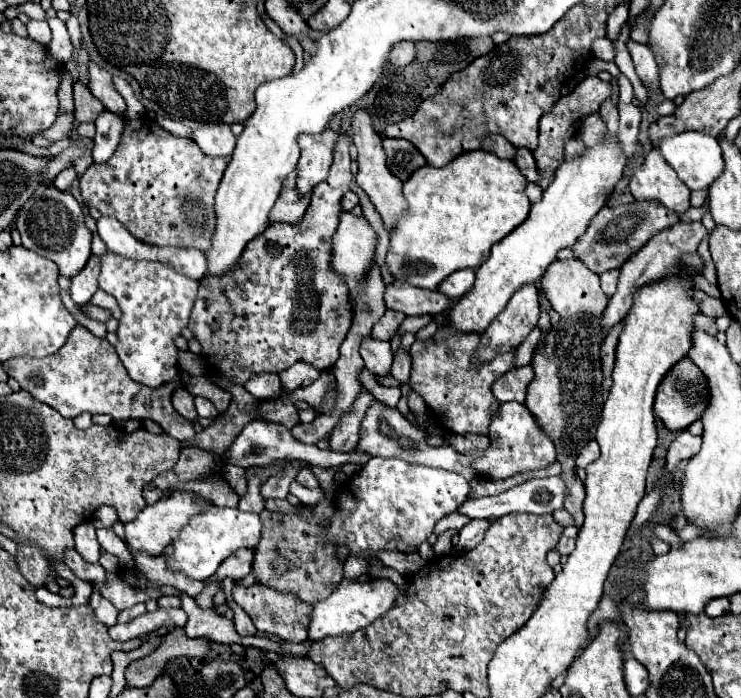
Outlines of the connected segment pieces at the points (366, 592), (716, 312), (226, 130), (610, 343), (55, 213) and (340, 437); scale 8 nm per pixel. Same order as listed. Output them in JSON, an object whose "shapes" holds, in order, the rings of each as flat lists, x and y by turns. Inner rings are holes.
{"shapes":[[[343,577,343,581,335,587,335,591,329,597,325,597,323,601,313,605,313,611,309,615,311,621,309,621,309,627,307,627,309,639,319,641,327,635,353,633,357,629,371,625,375,619,385,615,387,609,393,607,397,593,399,593,397,587,387,579,371,579,371,581,365,581,365,583,359,583,359,581,349,581,349,579]],[[695,291,695,299,701,303,701,311,709,317,721,317,725,315,725,305,721,303,721,299,715,299,715,297,709,297,707,293,703,291]],[[225,123,215,125,203,125,193,129,193,141,201,147,205,155,219,157,219,155,231,155,235,149,235,135,231,133,231,127]],[[617,323,609,335,605,337,603,345,601,345,601,367,603,367,603,377,609,377,611,371,613,371,613,363,615,363,615,349,617,349,617,339,619,339,619,333,621,333,621,325,623,323]],[[53,185,39,187,21,207,15,225,21,233,23,247,55,261,65,277,75,277,91,257,91,231,83,221,79,201,69,191,59,191]],[[363,389,363,393,355,401,353,411,349,415,343,415,343,419,339,421,339,427,335,427,335,431,331,433,329,437,331,451,355,451,357,449,359,425,371,401,373,401,373,395]]]}

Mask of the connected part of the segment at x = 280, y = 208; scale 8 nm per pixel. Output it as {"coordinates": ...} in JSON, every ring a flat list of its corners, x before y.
{"coordinates":[[293,171,283,181,281,195,271,209,269,221,271,223,297,223,305,215,309,201,311,201,311,193,299,195,299,191,297,191,297,171]]}

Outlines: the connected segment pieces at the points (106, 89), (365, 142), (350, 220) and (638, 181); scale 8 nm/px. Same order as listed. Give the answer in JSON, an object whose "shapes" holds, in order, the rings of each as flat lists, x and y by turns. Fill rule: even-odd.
{"shapes":[[[93,61,89,63,89,83,87,83,87,87,105,105,105,109,119,113,119,115,125,111,125,99,113,89,111,73,105,71,103,67,99,67]],[[357,111,357,113,355,113,355,117,353,117,353,135,351,135,351,137,353,137,353,143,355,143,357,149,359,149,359,159,357,159,359,171,357,171,357,175,355,175,355,181,357,181,357,185,369,195,369,199,371,199,373,205,375,205,375,209,381,213,385,227,391,229,393,223,395,223,395,219,407,209,407,203,405,203,405,199,403,199,403,195,401,195,403,181,397,179,397,177,387,169,387,165,385,165,385,151,383,151,383,147,381,147,381,137,373,131,373,121,371,121,371,117,369,117,367,111]],[[343,213,337,233,333,235,333,267,349,285,349,295,359,291,359,279,371,267,371,257,377,245,377,235,365,217]],[[657,149,645,155,645,161,629,181,629,191,635,199,657,199,677,213,689,209,689,187,675,175]]]}

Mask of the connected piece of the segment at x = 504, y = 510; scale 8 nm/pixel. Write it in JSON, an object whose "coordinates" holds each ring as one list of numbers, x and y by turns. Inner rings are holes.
{"coordinates":[[547,477,547,479,531,479,523,485,517,485,501,495,495,497,475,497,465,501,457,511,469,519,497,519,515,511,521,513,535,513,535,515,543,515,543,513,553,513,555,509,563,507,563,497,565,497,565,483,559,477]]}

